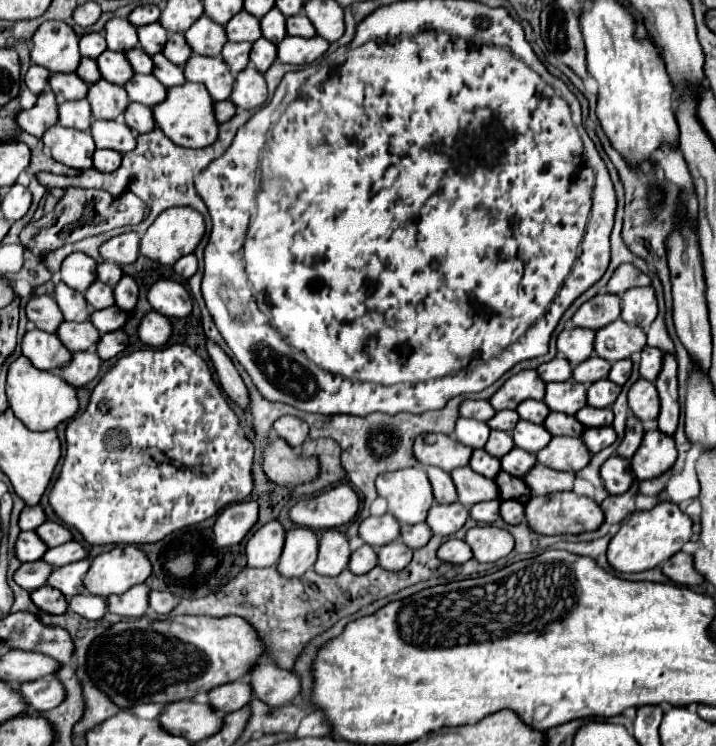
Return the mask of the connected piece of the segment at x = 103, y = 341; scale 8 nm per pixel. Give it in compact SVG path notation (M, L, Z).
M113 331L113 333L105 333L101 335L101 339L97 341L95 353L105 361L115 357L117 353L121 353L127 347L127 335L123 331Z

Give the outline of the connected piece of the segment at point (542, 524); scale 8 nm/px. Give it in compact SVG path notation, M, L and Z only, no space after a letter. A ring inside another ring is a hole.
M565 491L543 497L531 497L529 503L525 503L525 519L527 525L539 535L577 535L597 529L603 523L603 511L593 499L577 495L573 491Z

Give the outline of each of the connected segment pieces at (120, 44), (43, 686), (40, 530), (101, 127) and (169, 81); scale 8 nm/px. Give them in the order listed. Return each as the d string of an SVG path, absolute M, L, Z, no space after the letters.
M109 19L105 25L107 49L111 51L129 51L137 45L137 29L127 19Z
M55 677L21 683L17 687L17 691L23 695L27 707L31 707L35 711L49 711L49 709L57 707L65 697L63 685Z
M45 521L43 525L39 525L35 529L35 533L41 537L43 543L49 543L49 547L57 547L57 545L63 545L63 543L71 541L69 529L59 525L59 523L51 523L51 521Z
M123 119L93 121L91 135L97 149L113 149L119 153L127 153L135 147L135 133L123 123Z
M157 53L151 57L155 63L153 75L157 77L159 83L163 83L165 87L173 87L173 85L183 85L185 77L183 77L183 69L175 63L171 63L163 53Z

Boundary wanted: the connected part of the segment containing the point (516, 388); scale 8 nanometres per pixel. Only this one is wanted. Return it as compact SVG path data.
M523 369L503 383L503 387L489 399L495 411L517 409L525 399L543 399L545 383L539 379L535 369Z

